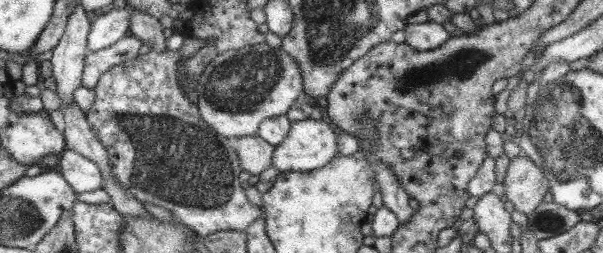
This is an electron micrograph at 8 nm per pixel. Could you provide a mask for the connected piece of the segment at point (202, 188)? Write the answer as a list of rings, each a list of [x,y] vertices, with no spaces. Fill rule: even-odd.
[[[178,50],[150,51],[136,59],[118,64],[105,72],[95,87],[96,101],[88,111],[87,122],[96,138],[105,146],[110,172],[142,204],[155,204],[170,210],[176,223],[180,223],[200,237],[219,231],[245,232],[262,209],[251,203],[238,175],[243,168],[228,139],[218,135],[201,118],[198,106],[192,104],[180,88],[177,63]]]

